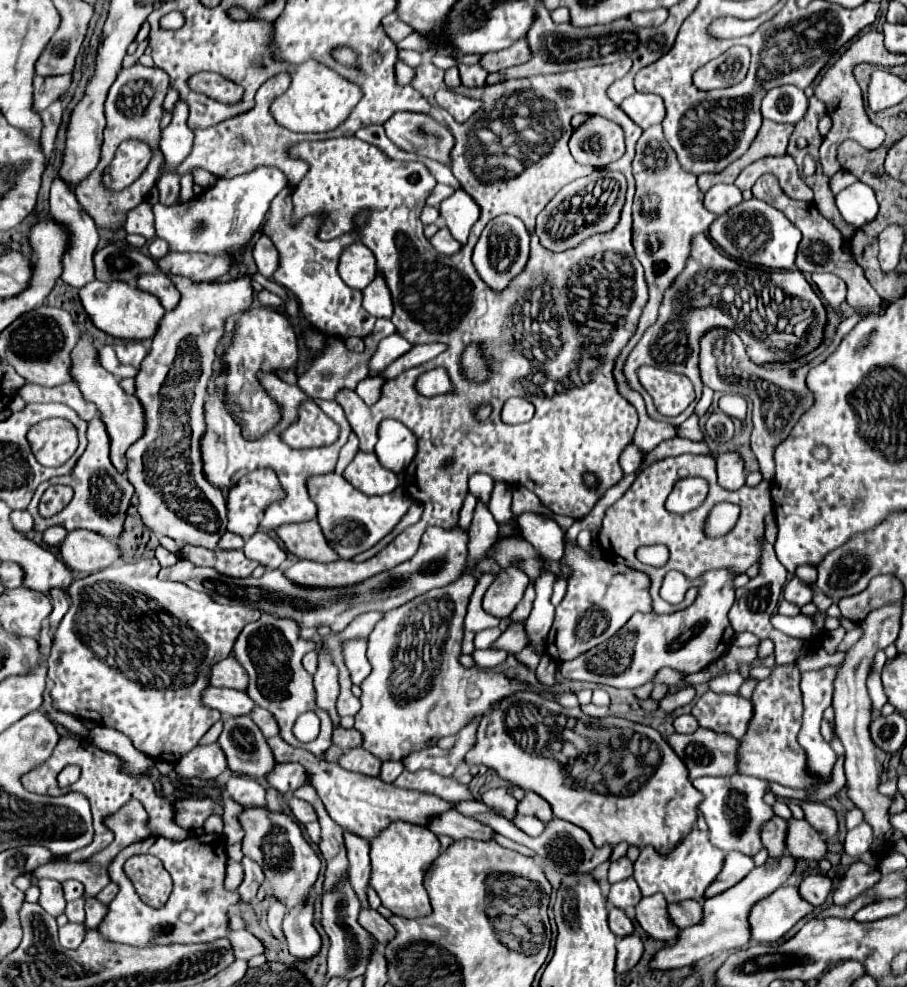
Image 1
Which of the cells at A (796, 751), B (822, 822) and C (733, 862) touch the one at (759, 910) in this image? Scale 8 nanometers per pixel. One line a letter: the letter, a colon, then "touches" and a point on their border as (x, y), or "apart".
A: apart
B: apart
C: apart

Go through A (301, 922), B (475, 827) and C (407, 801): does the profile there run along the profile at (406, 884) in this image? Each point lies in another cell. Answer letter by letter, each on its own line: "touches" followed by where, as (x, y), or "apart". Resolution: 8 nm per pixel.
A: apart
B: touches (430, 830)
C: touches (394, 821)

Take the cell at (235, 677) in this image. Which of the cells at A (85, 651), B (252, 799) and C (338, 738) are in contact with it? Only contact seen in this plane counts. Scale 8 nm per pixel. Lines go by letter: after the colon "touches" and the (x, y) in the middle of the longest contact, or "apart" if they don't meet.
A: touches (212, 666)
B: apart
C: apart

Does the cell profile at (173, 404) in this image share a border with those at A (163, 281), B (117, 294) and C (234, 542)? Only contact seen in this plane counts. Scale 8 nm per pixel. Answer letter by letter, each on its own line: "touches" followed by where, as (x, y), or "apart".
A: touches (179, 293)
B: touches (157, 324)
C: touches (219, 539)

